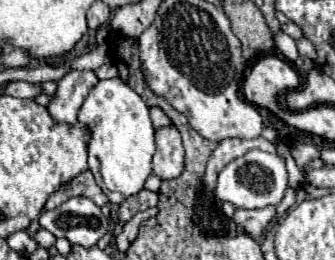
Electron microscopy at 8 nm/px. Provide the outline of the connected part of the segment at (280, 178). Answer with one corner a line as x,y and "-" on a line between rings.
250,150
242,158
232,160
220,174
216,182
214,196
222,202
230,202
234,208
246,208
246,210
258,210
268,204
278,204
284,196
284,190
288,188
288,172
280,156
268,154
262,150

